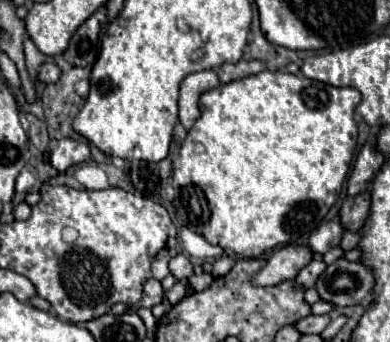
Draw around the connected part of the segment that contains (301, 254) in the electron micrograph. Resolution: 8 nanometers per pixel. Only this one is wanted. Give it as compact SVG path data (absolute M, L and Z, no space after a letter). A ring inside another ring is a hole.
M285 246L273 252L267 264L251 278L253 286L277 286L293 280L297 272L311 262L311 250L305 246Z

